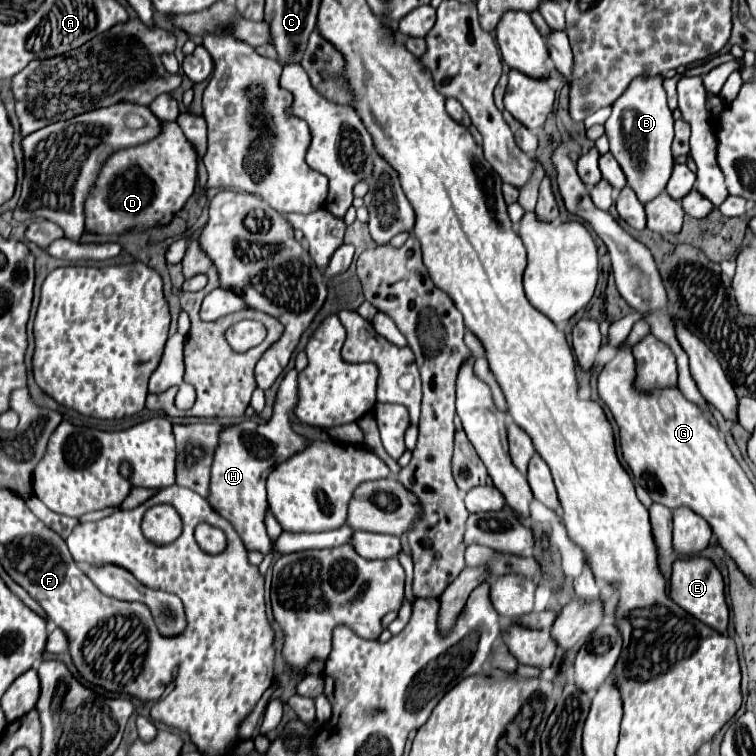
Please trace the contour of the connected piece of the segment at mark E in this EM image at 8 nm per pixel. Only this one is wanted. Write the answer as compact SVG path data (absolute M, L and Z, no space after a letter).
M701 555L689 557L689 559L677 559L673 563L673 571L671 571L669 595L679 607L683 607L687 613L691 613L705 625L717 629L719 633L723 633L727 629L729 607L725 603L725 583L723 583L721 571L715 567L715 563L711 559L705 559Z

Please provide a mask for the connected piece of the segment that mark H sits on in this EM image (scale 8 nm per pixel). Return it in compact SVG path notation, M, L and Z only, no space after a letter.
M291 369L279 387L273 419L265 425L259 425L255 421L243 421L239 425L229 425L221 433L221 443L215 451L213 467L211 467L211 495L209 495L209 505L225 517L233 529L241 535L247 551L259 551L263 555L267 553L297 553L305 549L327 549L327 547L337 547L349 543L349 535L353 535L351 527L339 527L335 531L325 531L325 533L291 533L283 531L277 541L271 541L267 531L265 531L265 511L269 507L267 495L265 495L265 479L271 473L271 469L279 461L287 461L291 455L299 453L305 449L305 445L311 441L309 437L297 435L291 425L289 425L289 413L293 413L295 407L295 379L297 371Z

